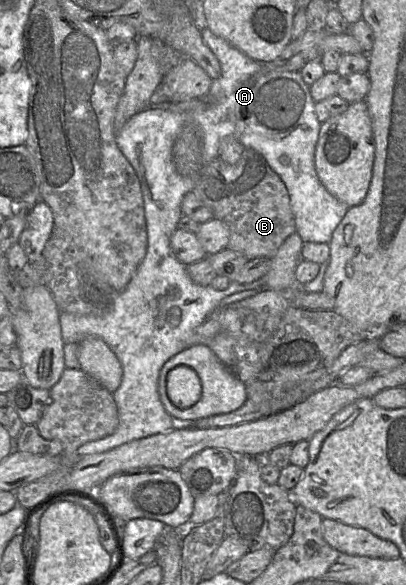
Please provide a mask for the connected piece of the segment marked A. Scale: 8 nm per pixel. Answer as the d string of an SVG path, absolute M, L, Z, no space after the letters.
M208 27L201 30L201 37L217 57L221 67L220 76L213 79L206 95L206 106L185 112L148 106L132 116L116 132L118 148L135 170L141 186L147 227L147 251L144 259L125 289L116 294L111 309L104 315L76 315L63 311L59 315L65 344L79 344L87 337L98 337L115 353L123 369L122 382L112 393L118 408L118 428L105 438L80 446L79 456L104 453L133 440L167 434L178 428L178 423L166 412L158 392L159 373L163 365L171 357L190 347L190 336L193 331L215 309L226 308L233 303L255 296L260 291L252 289L243 293L251 289L251 284L241 284L236 281L232 281L224 290L216 290L210 285L200 286L191 280L187 266L176 258L170 246L170 238L182 217L183 197L193 190L201 171L213 159L219 157L219 145L224 137L234 136L245 148L252 148L262 154L271 169L282 179L290 197L296 232L304 243L329 244L334 231L349 209L346 204L328 192L316 173L315 150L321 123L315 113L315 101L311 96L310 86L304 82L300 72L263 71L266 62L258 62L248 57L228 41L215 35Z

